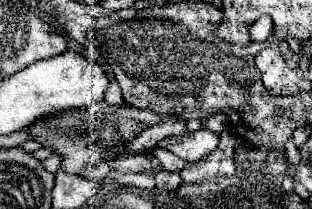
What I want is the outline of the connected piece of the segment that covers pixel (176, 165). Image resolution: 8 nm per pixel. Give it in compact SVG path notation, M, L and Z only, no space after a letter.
M155 148L153 154L167 171L180 173L185 167L182 159L166 149Z

